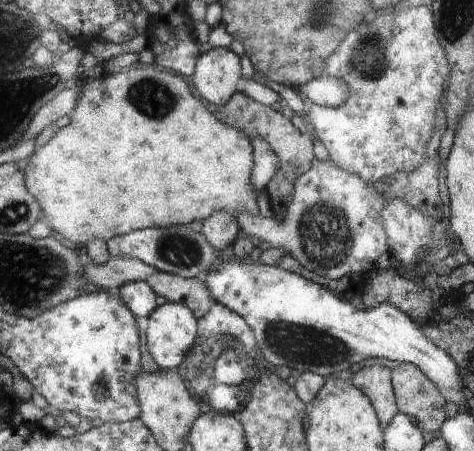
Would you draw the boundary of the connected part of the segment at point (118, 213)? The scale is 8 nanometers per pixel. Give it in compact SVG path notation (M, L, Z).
M157 62L151 65L138 64L129 72L121 72L100 78L93 82L79 100L79 108L75 108L73 122L63 128L55 140L49 146L43 146L33 156L33 162L27 172L27 184L34 196L41 200L43 210L51 216L53 228L61 232L65 238L69 238L75 244L89 244L95 240L103 240L109 243L120 235L127 235L134 231L151 228L170 228L175 226L191 225L193 222L207 221L215 212L231 212L235 215L250 213L252 216L260 217L258 210L258 190L254 188L254 148L245 134L231 126L225 126L219 122L217 116L213 116L207 110L207 103L202 98L193 94L194 88L191 81L181 76L176 71L160 67Z

